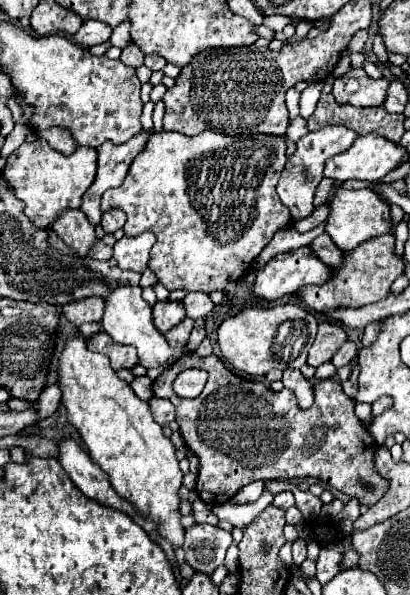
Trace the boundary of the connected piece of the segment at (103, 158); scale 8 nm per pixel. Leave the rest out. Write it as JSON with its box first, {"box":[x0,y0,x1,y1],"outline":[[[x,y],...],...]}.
{"box":[81,131,153,225],"outline":[[[141,131],[137,133],[137,137],[131,137],[129,141],[121,145],[113,145],[113,141],[105,141],[105,145],[97,147],[97,153],[99,153],[97,177],[93,185],[89,187],[89,191],[83,195],[83,203],[81,203],[81,211],[89,217],[93,225],[99,223],[97,221],[99,219],[99,197],[107,189],[119,187],[123,183],[123,179],[127,177],[129,165],[133,163],[137,153],[145,149],[151,135],[153,131]]]}

